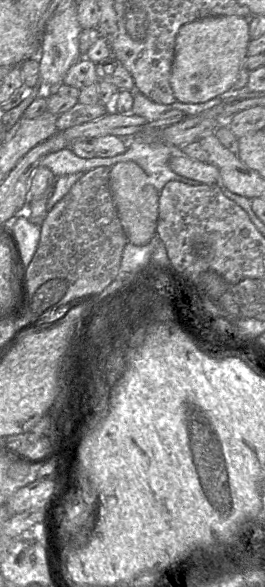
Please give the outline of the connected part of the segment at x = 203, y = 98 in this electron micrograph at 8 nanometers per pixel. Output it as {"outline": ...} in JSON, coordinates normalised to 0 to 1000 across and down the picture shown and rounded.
{"outline":[[[800,27],[679,46],[660,72],[642,143],[668,172],[766,175],[868,155],[932,94],[940,31]]]}

